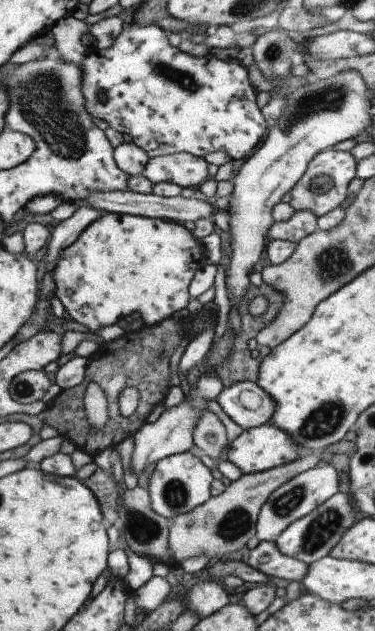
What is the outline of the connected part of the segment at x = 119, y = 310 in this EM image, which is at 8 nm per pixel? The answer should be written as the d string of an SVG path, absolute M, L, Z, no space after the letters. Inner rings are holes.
M102 213L99 219L96 219L80 233L80 236L76 241L70 246L67 246L59 254L57 263L50 273L54 287L52 295L58 298L58 301L64 306L64 311L66 311L70 320L82 324L92 332L116 324L120 319L123 319L132 313L140 314L144 325L154 326L160 323L160 321L170 318L173 314L176 314L187 307L190 299L187 288L189 287L190 281L193 279L194 273L197 273L198 269L202 269L202 267L206 265L205 260L201 257L200 250L201 246L199 245L199 241L194 239L191 233L189 233L182 224L176 224L172 221L165 221L157 218L132 216L129 214Z

